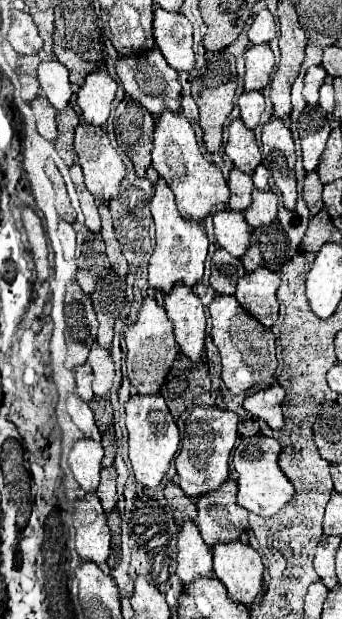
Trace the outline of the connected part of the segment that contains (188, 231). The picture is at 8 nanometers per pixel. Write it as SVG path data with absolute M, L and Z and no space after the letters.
M157 181L153 199L149 203L155 227L157 227L157 245L149 261L149 285L153 291L161 291L169 295L177 283L183 283L187 289L195 289L203 279L203 265L207 257L207 235L203 225L189 225L177 211L173 191L165 185L165 181Z

